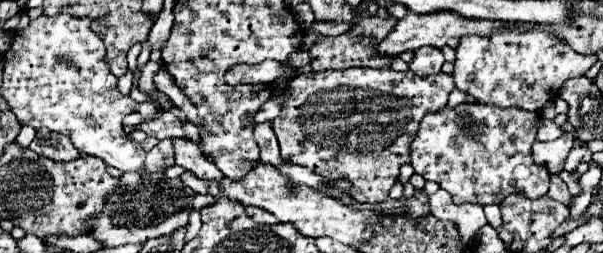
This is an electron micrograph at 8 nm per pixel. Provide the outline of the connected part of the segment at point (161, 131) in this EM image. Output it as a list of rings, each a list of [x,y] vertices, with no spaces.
[[[165,110],[159,116],[159,122],[157,120],[153,120],[153,122],[141,122],[137,126],[137,130],[143,130],[147,136],[153,136],[157,140],[165,140],[165,138],[187,138],[183,134],[183,130],[181,130],[179,118],[171,110]]]

